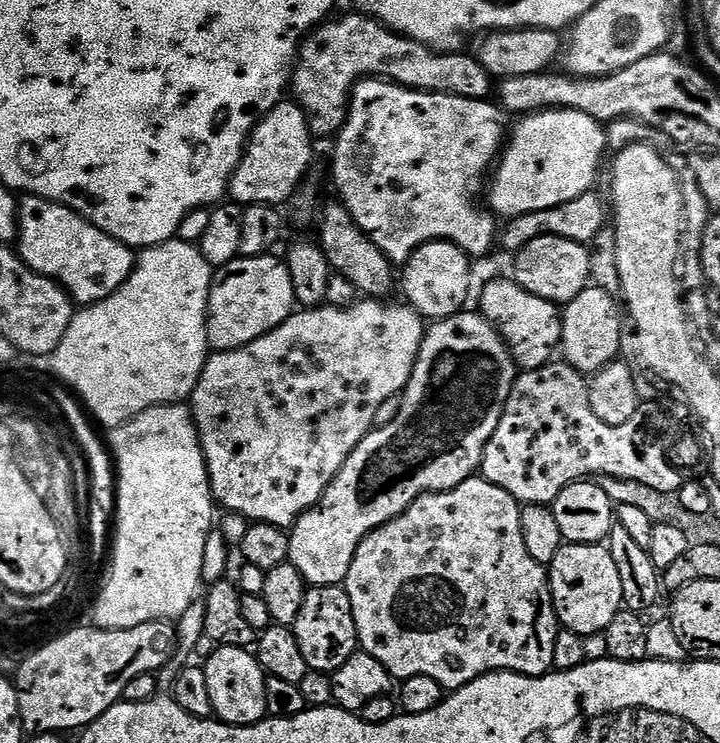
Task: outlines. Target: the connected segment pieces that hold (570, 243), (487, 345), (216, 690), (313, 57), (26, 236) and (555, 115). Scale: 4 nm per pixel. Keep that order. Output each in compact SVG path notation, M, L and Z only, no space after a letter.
M557 236L534 238L522 251L515 253L516 273L514 279L530 294L546 298L551 304L567 306L578 294L590 287L592 280L592 252L573 240Z
M465 310L445 320L435 321L427 329L424 342L420 347L420 354L416 359L416 366L412 371L412 381L408 383L407 388L402 393L398 418L394 418L394 422L390 422L389 424L373 427L368 436L362 438L362 442L352 451L350 458L346 460L342 466L342 470L336 475L334 482L328 487L320 503L315 504L309 512L300 516L296 520L296 523L292 525L290 529L290 554L288 555L288 559L303 574L305 581L317 588L330 588L343 585L346 574L350 570L350 562L354 562L354 554L358 550L358 546L373 530L382 527L386 522L390 522L394 518L398 518L418 498L422 498L431 492L449 492L457 488L462 482L473 479L479 473L484 451L494 434L494 430L498 426L498 422L502 418L504 407L510 398L512 383L515 382L517 375L518 365L512 358L511 349L508 348L508 344L505 342L503 336L501 336L500 331L479 311L473 310L471 312L471 310Z
M247 648L215 649L216 653L202 664L206 674L206 686L210 690L210 702L215 719L221 724L250 726L268 716L266 710L266 673L259 660Z
M367 15L344 16L341 20L329 19L327 22L315 27L304 37L296 63L290 77L290 92L295 103L308 116L308 126L312 129L313 137L335 137L348 119L348 101L352 98L352 90L362 78L379 78L393 80L414 90L423 92L441 92L442 94L454 94L467 100L487 100L488 72L481 66L475 55L464 53L464 50L441 52L425 46L422 42L412 40L408 36L399 36L391 28L381 24L379 20Z
M27 194L21 195L18 200L18 251L30 270L61 284L80 306L97 304L113 296L128 281L137 261L133 249L94 226L85 216L78 215L65 204Z
M569 108L534 112L521 120L524 121L517 126L513 136L511 133L510 141L503 149L502 159L495 169L496 181L493 182L492 189L490 184L486 192L487 207L497 217L511 218L546 210L570 202L583 192L593 191L595 184L592 183L596 180L596 171L600 168L600 159L604 156L604 148L606 149L606 128L601 121L590 118L590 114L582 114Z

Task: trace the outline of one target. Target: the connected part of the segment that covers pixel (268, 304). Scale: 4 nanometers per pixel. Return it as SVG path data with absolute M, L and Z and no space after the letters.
M276 254L267 256L240 256L230 261L215 273L208 299L208 338L211 347L218 352L233 352L253 344L270 330L282 326L297 311L294 282L290 270L283 259Z

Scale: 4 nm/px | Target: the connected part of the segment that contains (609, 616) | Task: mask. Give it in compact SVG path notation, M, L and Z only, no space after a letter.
M565 543L550 566L550 583L561 629L585 638L604 634L615 616L625 607L622 577L618 574L612 553L603 543Z

